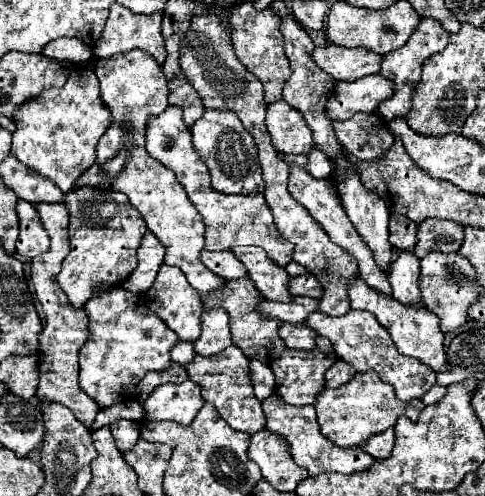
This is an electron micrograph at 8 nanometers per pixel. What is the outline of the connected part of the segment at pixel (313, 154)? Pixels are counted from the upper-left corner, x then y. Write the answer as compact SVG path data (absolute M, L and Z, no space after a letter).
M312 149L308 153L308 159L310 161L308 161L306 169L312 177L330 177L332 175L332 163L326 157L326 153L322 153L320 149Z

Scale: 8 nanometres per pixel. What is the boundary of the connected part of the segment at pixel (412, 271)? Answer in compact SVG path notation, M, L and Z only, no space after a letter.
M402 251L396 261L390 263L388 281L392 285L392 297L400 303L422 303L420 301L420 259L412 251Z

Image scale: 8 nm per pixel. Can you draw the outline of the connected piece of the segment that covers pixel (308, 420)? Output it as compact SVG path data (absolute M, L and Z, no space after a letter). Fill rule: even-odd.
M272 393L268 399L262 401L262 409L266 415L266 429L280 433L290 443L290 455L312 477L316 477L318 473L324 473L324 471L340 471L340 473L368 471L376 463L376 459L370 457L366 451L362 451L360 447L342 449L342 447L334 445L328 437L324 437L320 433L320 425L316 421L316 411L312 405L296 407L296 405L286 403L278 393Z

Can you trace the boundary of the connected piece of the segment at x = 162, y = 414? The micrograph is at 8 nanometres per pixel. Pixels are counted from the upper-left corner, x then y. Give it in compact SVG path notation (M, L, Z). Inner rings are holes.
M194 381L180 385L164 383L156 387L144 401L144 423L146 421L174 421L178 425L190 425L204 401Z

